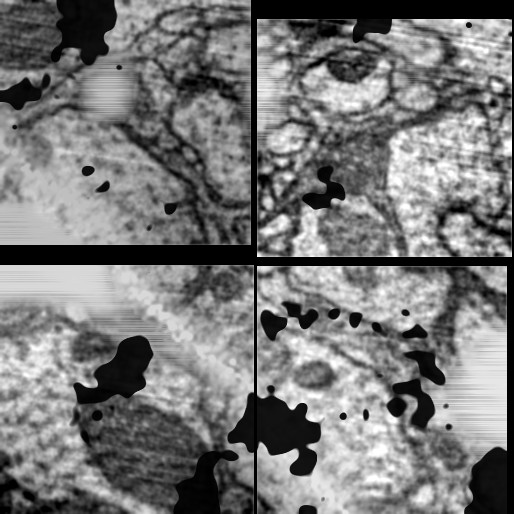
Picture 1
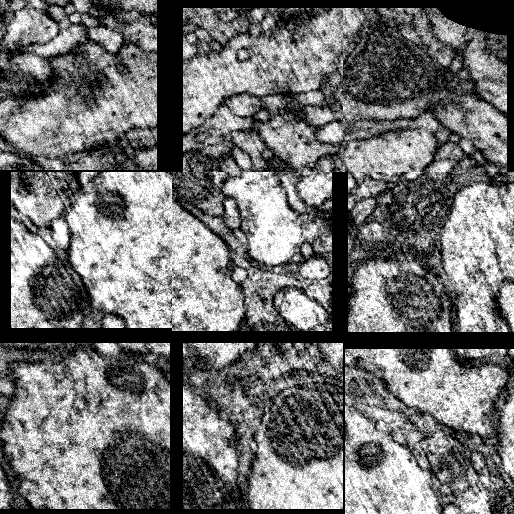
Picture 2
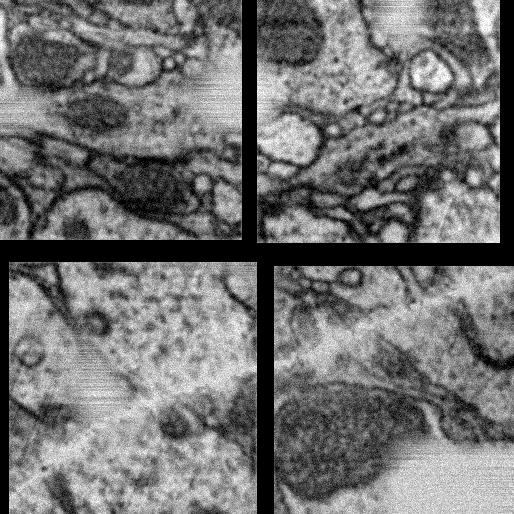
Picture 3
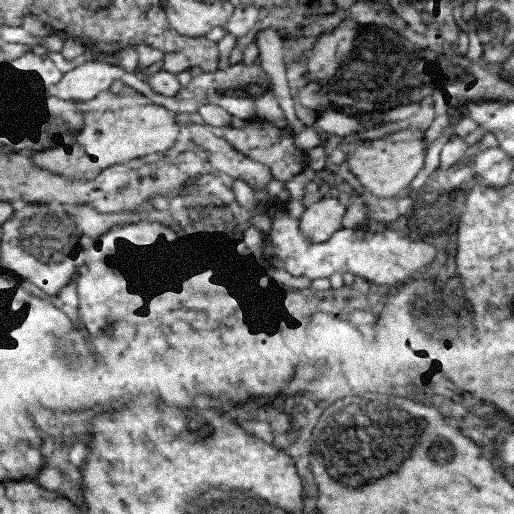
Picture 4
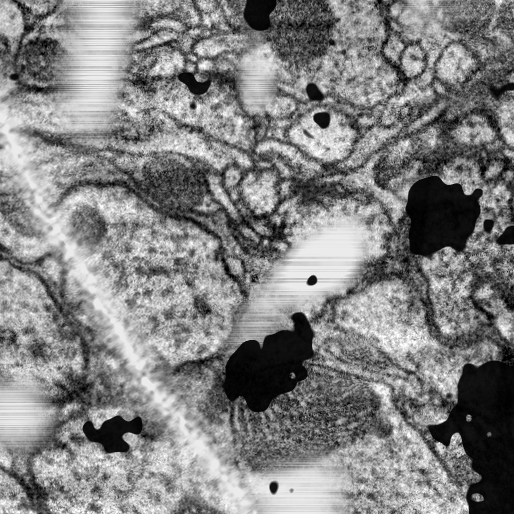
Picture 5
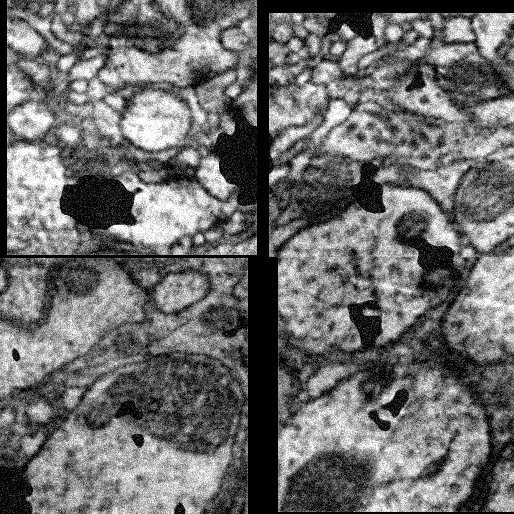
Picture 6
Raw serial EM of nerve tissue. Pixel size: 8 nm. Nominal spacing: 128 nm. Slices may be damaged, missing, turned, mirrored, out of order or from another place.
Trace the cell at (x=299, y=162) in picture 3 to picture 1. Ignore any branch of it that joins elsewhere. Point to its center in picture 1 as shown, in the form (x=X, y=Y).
(x=350, y=82)

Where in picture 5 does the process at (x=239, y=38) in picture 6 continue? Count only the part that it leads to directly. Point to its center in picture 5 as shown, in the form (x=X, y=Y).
(x=222, y=41)

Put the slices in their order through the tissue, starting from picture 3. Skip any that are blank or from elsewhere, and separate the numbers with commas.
3, 5, 6, 4, 2, 1

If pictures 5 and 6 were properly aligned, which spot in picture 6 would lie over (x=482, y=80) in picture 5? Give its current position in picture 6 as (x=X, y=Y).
(x=11, y=69)

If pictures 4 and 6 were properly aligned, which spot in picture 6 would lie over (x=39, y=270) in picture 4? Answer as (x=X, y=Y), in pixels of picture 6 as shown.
(x=502, y=219)

